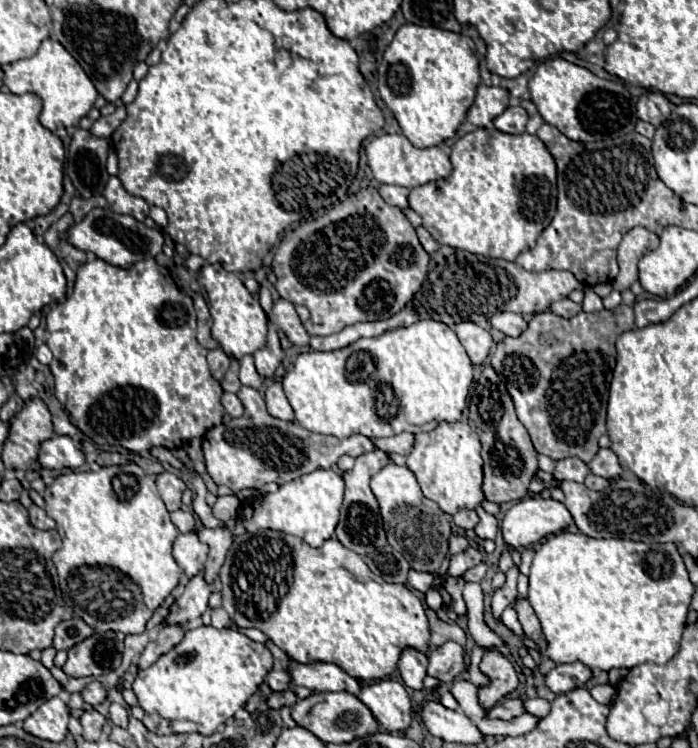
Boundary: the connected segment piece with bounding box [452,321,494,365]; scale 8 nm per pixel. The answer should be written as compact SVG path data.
M472 321L456 323L452 329L454 329L458 341L462 343L462 347L466 349L470 361L472 361L474 365L484 363L484 359L486 359L488 353L490 353L490 347L492 347L492 343L494 343L492 337L490 337L490 333L488 333L486 329L482 329L482 327L478 327L478 325L472 323Z

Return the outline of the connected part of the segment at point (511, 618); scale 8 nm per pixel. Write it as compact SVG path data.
M514 601L504 609L504 613L502 613L502 623L504 623L516 637L524 637L522 625L518 623L518 613L516 613L516 609L514 609Z

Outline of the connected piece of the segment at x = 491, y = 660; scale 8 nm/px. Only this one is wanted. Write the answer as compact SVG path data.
M486 651L480 663L480 669L490 677L490 687L478 689L478 699L484 707L494 707L504 695L518 687L518 677L514 667L494 651Z

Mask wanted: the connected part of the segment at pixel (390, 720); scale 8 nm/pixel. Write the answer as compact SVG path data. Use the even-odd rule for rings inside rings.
M384 679L362 689L358 699L386 731L406 731L412 723L412 701L404 685Z

